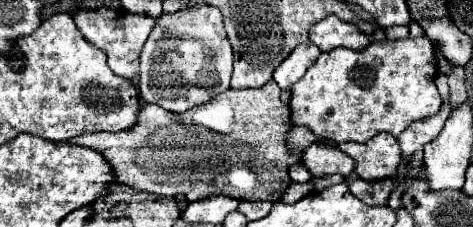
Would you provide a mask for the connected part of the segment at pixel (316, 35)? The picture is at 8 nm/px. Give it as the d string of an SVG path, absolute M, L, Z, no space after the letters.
M328 16L320 24L314 24L310 32L310 42L314 42L322 52L330 52L332 48L362 50L382 38L386 38L386 34L382 28L378 28L376 36L372 36L372 40L368 42L366 36L360 36L360 30L354 24L344 24L344 20L336 16Z

